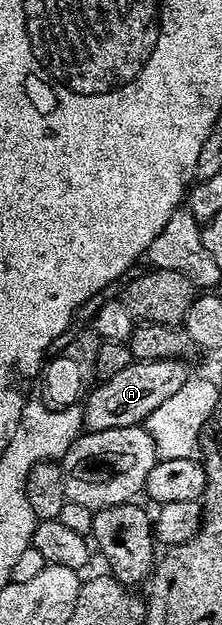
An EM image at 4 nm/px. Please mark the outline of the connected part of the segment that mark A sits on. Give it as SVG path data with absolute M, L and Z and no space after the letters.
M183 359L137 360L114 378L99 381L82 401L82 424L89 432L110 430L111 427L130 427L147 421L148 415L166 398L174 398L189 380L190 372Z

